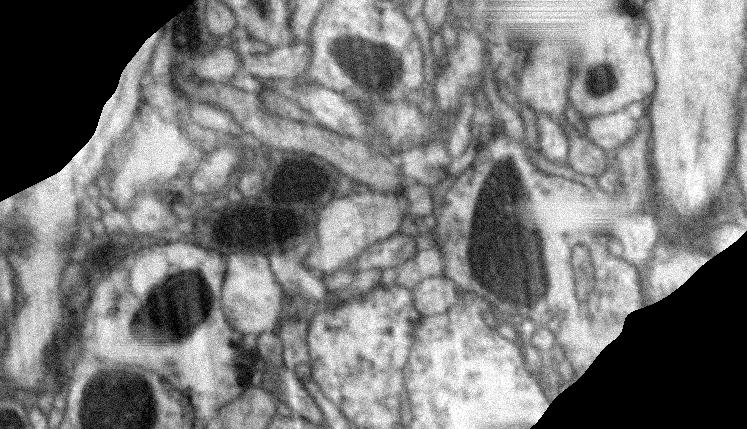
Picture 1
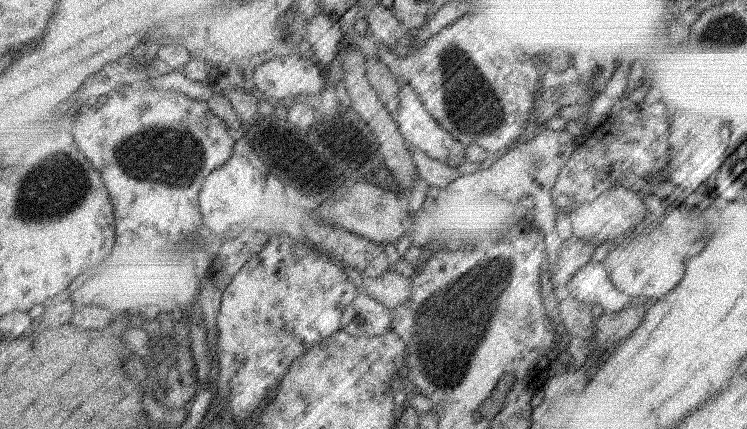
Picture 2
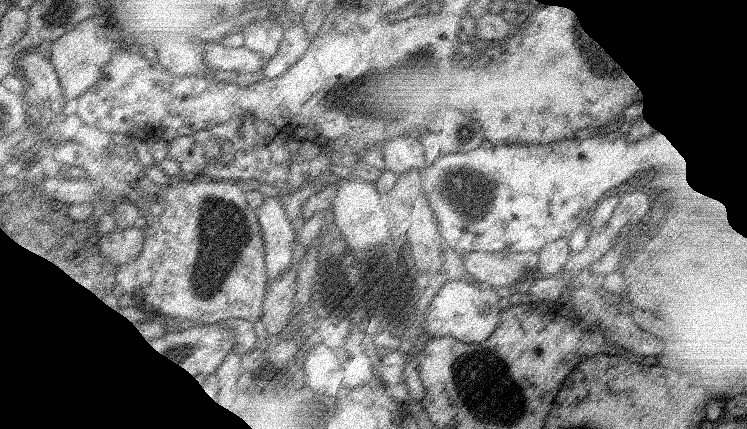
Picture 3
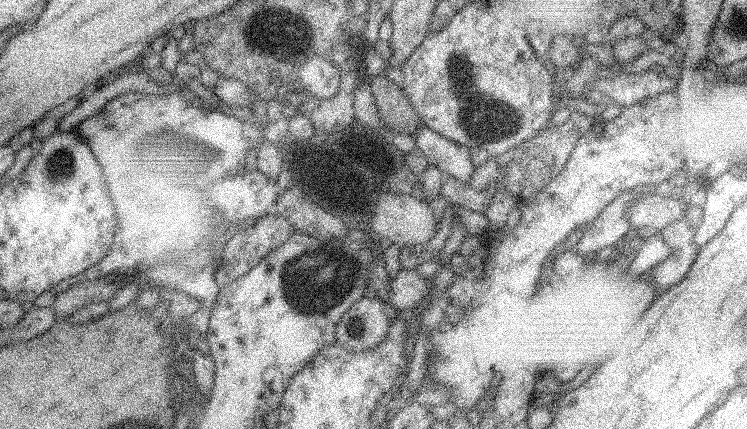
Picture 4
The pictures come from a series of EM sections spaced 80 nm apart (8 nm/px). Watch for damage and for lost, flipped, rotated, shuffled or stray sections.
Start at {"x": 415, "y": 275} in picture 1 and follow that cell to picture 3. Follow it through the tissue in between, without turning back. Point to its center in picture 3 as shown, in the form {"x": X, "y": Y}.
{"x": 405, "y": 153}

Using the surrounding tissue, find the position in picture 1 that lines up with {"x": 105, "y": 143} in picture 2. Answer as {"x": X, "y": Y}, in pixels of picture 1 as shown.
{"x": 122, "y": 334}

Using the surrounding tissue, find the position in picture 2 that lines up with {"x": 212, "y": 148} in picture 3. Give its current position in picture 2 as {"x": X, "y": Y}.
{"x": 543, "y": 163}

